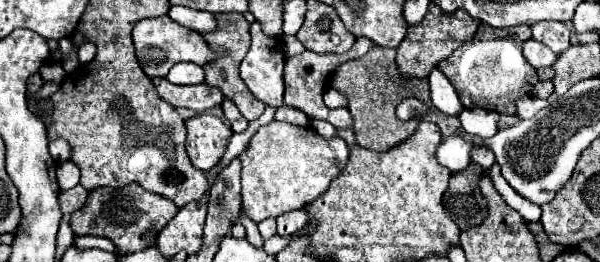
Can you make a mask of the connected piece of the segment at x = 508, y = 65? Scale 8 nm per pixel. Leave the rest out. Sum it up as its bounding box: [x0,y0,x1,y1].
[437,24,539,114]

